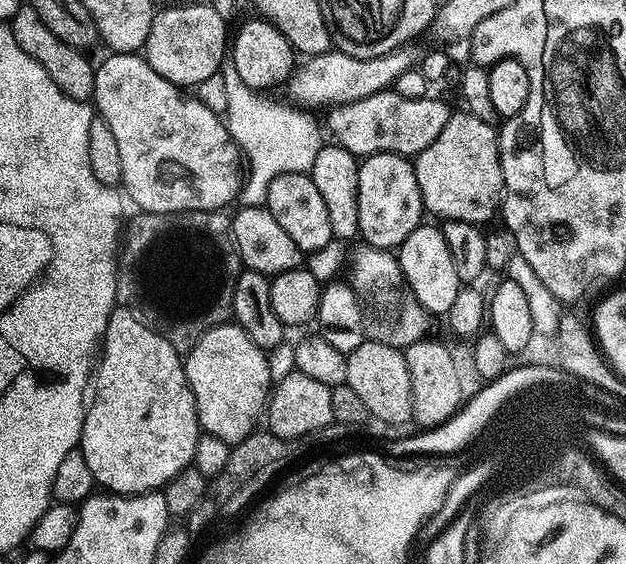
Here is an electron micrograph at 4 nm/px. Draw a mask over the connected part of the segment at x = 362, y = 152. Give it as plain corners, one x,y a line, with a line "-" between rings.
392,88
381,90
372,96
364,96
355,102
340,102
329,107
326,114
325,129
337,145
343,146
359,159
368,158
372,154
401,154
416,156
444,128
450,119
451,111
441,97
405,98

